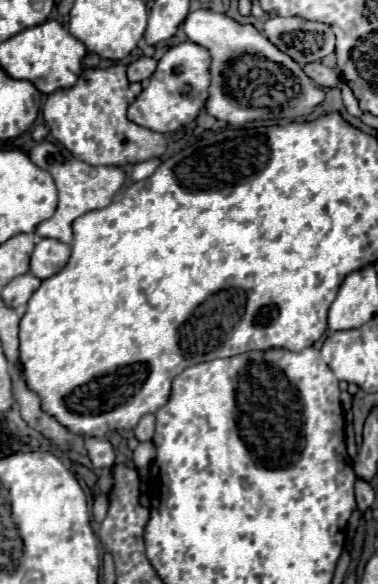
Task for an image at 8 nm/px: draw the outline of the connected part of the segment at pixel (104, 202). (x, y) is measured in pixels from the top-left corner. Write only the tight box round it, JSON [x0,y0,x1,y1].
[28,140,126,244]

